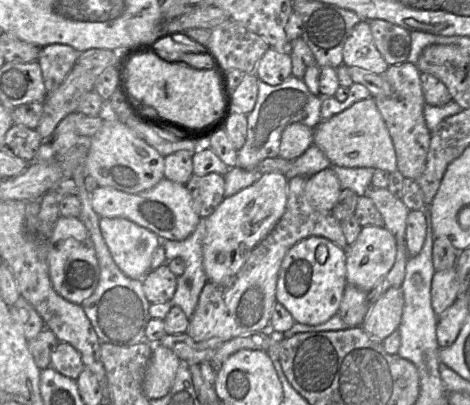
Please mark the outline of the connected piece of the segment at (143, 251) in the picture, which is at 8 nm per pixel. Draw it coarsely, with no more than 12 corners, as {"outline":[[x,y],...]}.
{"outline":[[125,218],[99,229],[123,274],[142,280],[160,238]]}

